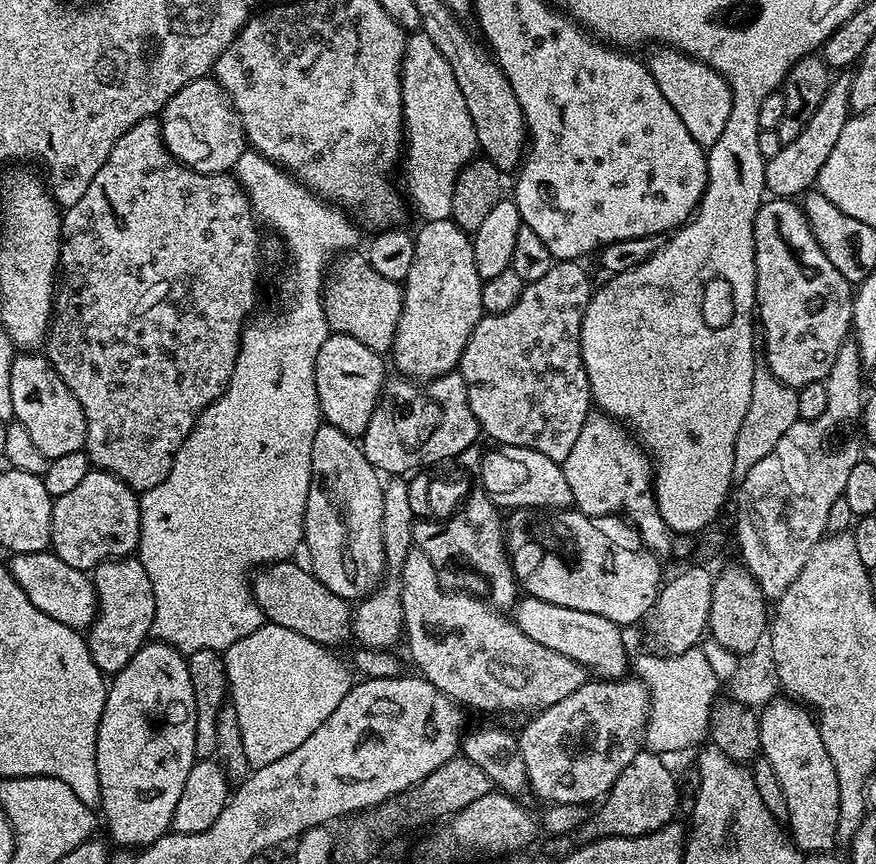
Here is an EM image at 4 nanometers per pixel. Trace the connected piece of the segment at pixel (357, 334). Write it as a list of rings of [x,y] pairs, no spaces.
[[[344,254],[335,261],[336,265],[331,265],[326,276],[326,283],[322,293],[324,309],[326,310],[326,322],[332,332],[346,334],[350,338],[358,338],[362,346],[381,354],[388,354],[392,351],[392,343],[398,330],[398,318],[402,318],[402,306],[404,305],[404,290],[397,281],[390,278],[382,278],[370,266],[367,255],[352,256],[356,254]]]

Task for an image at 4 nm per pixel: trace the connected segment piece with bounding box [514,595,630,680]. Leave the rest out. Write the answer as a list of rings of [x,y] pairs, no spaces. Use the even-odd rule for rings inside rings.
[[[525,595],[517,599],[514,623],[522,630],[522,634],[534,638],[534,642],[542,642],[542,646],[550,646],[550,650],[574,658],[574,662],[582,665],[593,677],[618,680],[629,671],[630,655],[628,656],[628,648],[624,645],[624,636],[620,633],[623,632],[621,625],[610,622],[610,618],[602,618],[602,614],[586,614],[586,610],[570,610],[566,606],[554,606],[554,602],[546,602],[542,598]]]

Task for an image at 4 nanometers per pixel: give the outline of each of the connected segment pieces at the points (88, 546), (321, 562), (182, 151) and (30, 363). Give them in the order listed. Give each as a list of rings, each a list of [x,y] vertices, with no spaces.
[[[99,470],[88,472],[76,489],[53,499],[50,548],[66,566],[88,572],[106,559],[131,557],[139,546],[139,495],[114,474]]]
[[[321,423],[314,434],[314,446],[310,450],[312,459],[312,481],[304,515],[303,547],[308,547],[312,559],[310,570],[334,594],[343,600],[359,602],[375,592],[386,576],[384,547],[382,546],[382,506],[384,505],[384,484],[378,469],[366,458],[363,447],[338,426]]]
[[[210,76],[192,80],[182,90],[176,92],[160,113],[160,121],[164,145],[168,152],[195,172],[214,174],[231,171],[235,169],[238,158],[248,148],[244,128],[236,112],[232,110],[231,101],[221,90],[220,84]]]
[[[28,350],[13,359],[10,366],[10,393],[15,423],[26,426],[30,439],[38,445],[38,450],[42,450],[48,461],[84,448],[88,419],[78,398],[74,398],[70,386],[62,382],[47,355]]]

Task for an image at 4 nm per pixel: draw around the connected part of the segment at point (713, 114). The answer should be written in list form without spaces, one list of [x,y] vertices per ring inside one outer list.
[[[656,46],[652,50],[646,56],[646,63],[654,82],[658,82],[658,90],[662,90],[666,102],[674,106],[686,130],[690,130],[690,138],[694,138],[694,142],[698,142],[705,150],[711,148],[718,138],[722,138],[722,130],[726,130],[732,109],[732,88],[726,78],[722,78],[718,70],[676,48]]]

